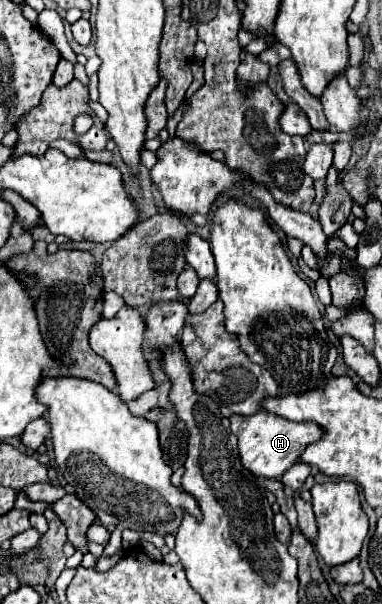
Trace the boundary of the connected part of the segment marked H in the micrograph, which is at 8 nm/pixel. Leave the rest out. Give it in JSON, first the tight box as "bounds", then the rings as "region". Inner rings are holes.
{"bounds":[229,411,325,491],"region":[[[259,411],[259,413],[249,415],[249,417],[231,415],[229,421],[231,421],[233,433],[239,439],[239,453],[241,453],[241,461],[243,461],[245,469],[249,469],[253,475],[263,475],[267,479],[281,477],[285,473],[281,477],[281,483],[285,487],[289,487],[293,491],[303,487],[305,479],[311,473],[311,467],[305,465],[303,461],[299,461],[299,457],[301,457],[301,453],[305,451],[305,447],[309,443],[319,441],[323,437],[325,431],[321,427],[317,427],[315,423],[307,423],[307,421],[305,423],[293,423],[293,421],[287,421],[287,419],[279,417],[279,415],[265,413],[265,411]]]}

